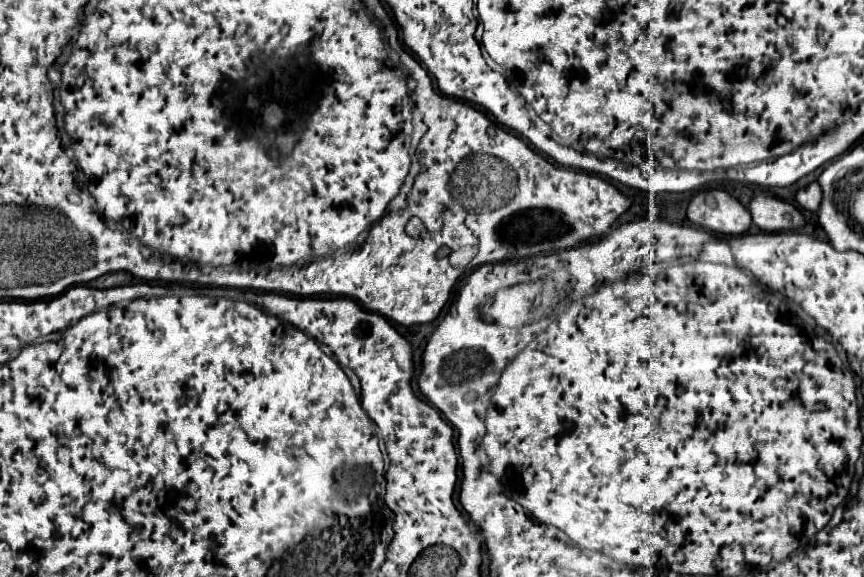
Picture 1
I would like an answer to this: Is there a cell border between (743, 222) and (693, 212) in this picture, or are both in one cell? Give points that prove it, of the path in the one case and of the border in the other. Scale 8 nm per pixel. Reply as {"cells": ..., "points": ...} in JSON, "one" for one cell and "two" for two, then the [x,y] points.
{"cells":"one","points":[[743,219]]}

